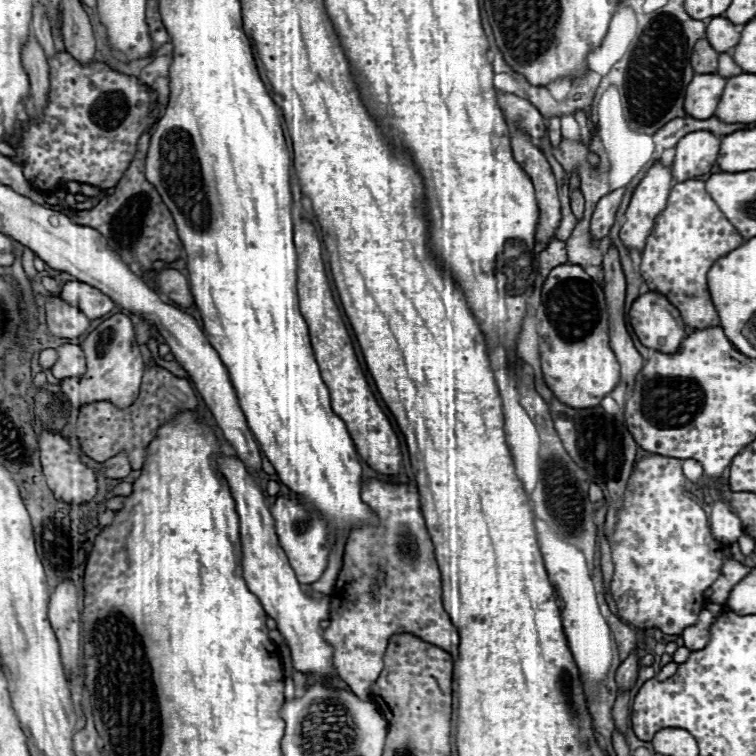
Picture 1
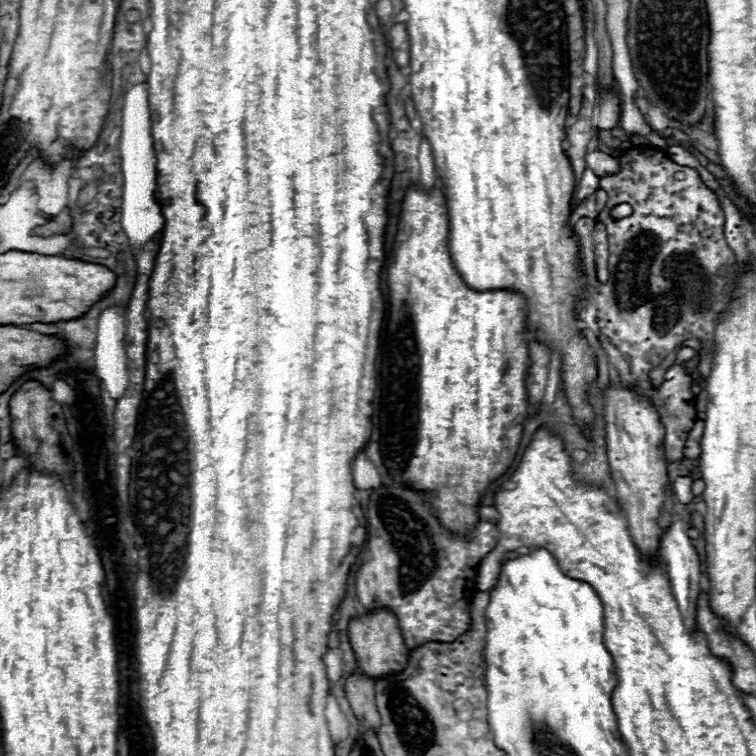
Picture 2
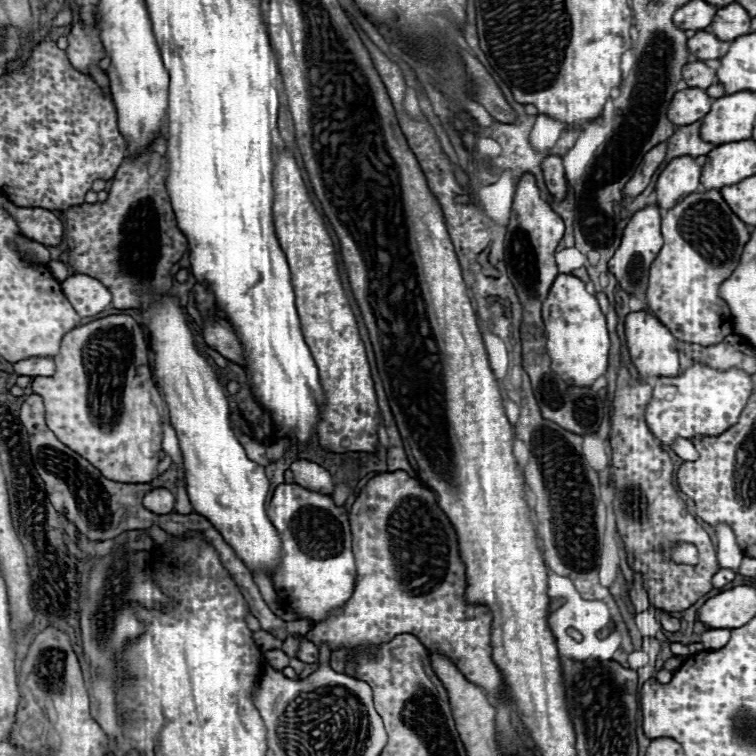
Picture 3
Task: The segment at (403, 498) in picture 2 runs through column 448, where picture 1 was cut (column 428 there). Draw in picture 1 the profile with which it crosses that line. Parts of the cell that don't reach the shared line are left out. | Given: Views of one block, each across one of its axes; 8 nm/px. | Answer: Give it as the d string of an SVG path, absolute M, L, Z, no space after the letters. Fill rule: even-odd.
M366 478L362 500L376 512L380 526L352 530L344 550L344 566L332 592L330 626L324 630L326 642L334 648L338 676L360 700L372 698L372 684L382 672L382 656L392 634L414 634L436 644L458 658L458 630L454 630L442 608L440 570L434 560L434 546L420 512L416 486L390 484ZM382 572L384 584L370 596L376 574Z

